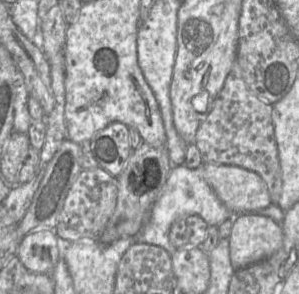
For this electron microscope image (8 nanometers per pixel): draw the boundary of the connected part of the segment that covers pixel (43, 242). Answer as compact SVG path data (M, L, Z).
M53 230L30 232L22 238L16 256L29 272L50 275L60 260L58 237Z

